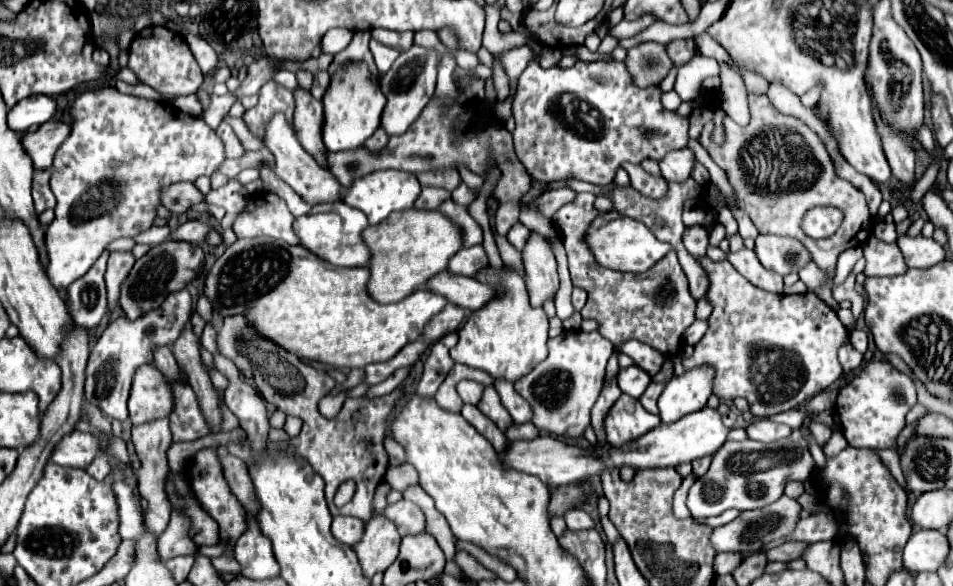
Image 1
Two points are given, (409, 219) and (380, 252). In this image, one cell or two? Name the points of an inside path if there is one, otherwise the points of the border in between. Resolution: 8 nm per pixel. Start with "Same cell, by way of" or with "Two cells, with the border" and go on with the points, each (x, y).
Same cell, by way of (386, 230)

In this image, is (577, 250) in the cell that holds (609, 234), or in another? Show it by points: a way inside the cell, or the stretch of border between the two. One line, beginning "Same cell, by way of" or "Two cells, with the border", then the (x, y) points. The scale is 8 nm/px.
Two cells, with the border (601, 213), (590, 222), (590, 227), (587, 227), (584, 240), (600, 266), (623, 272)

